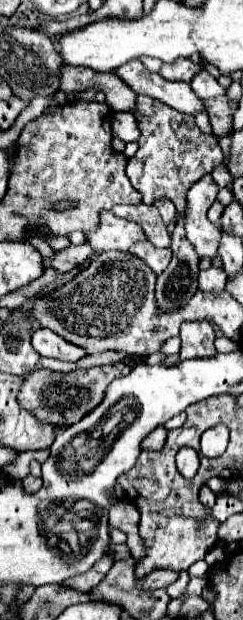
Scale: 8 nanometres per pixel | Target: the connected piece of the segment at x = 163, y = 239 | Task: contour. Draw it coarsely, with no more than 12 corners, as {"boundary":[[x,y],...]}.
{"boundary":[[117,204],[115,216],[141,224],[149,242],[167,248],[171,236],[155,206]]}

